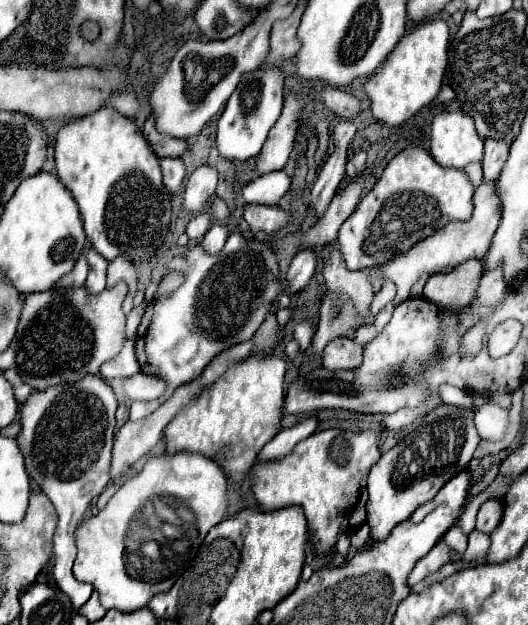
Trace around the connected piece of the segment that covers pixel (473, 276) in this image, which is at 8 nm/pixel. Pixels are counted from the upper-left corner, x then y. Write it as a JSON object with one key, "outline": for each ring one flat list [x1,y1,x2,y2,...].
{"outline":[[467,260,451,272,433,274,423,290,423,296,441,308,457,308,469,304,475,296,475,288,483,278,481,260]]}

